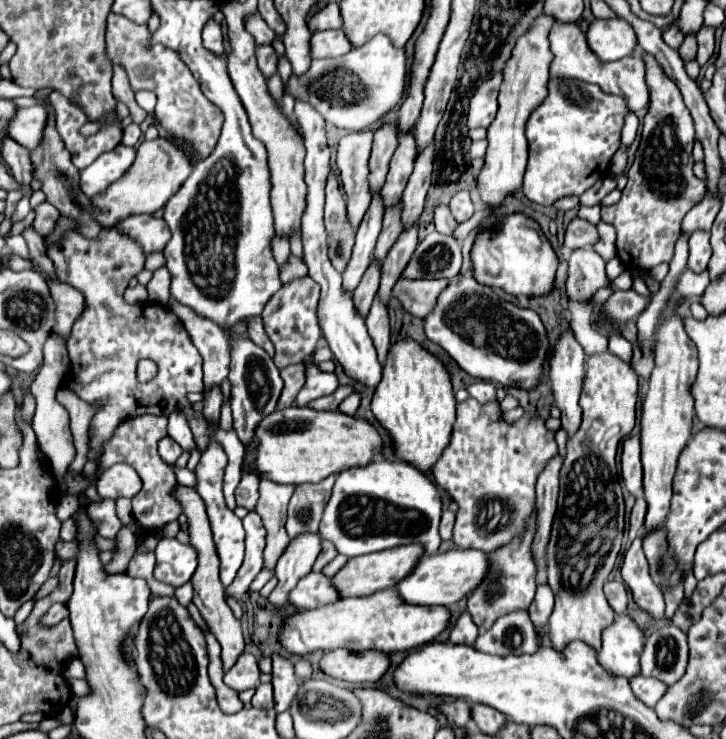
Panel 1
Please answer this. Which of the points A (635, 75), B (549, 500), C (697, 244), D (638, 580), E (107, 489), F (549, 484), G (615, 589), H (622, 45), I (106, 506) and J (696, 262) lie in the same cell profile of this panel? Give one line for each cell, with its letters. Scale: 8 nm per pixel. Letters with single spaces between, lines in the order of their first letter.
A
B F
C J
D
E
G
H
I

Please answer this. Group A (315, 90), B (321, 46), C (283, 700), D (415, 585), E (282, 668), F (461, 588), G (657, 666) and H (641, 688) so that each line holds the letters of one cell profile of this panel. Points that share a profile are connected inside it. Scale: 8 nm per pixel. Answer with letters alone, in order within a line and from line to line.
A
B
C E
D F
G
H

